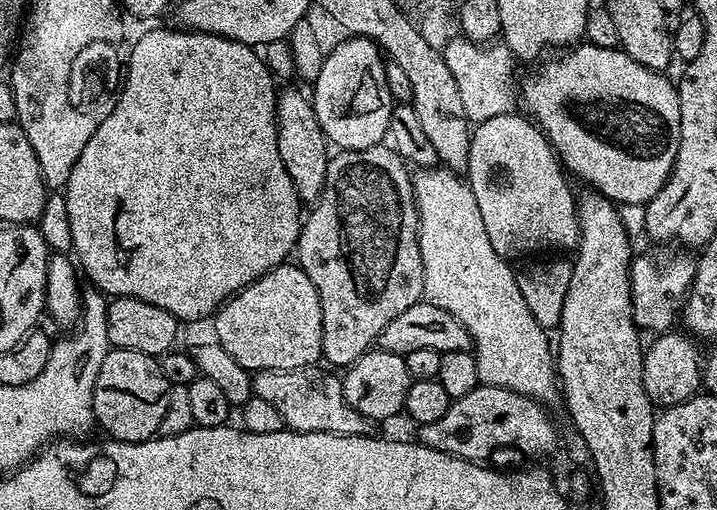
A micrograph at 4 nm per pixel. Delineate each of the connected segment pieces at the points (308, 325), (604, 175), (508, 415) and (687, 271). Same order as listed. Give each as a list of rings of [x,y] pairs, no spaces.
[[[285,262],[246,286],[215,313],[215,339],[242,367],[290,370],[315,365],[322,356],[322,306],[314,282],[295,263]]]
[[[581,42],[571,50],[563,54],[556,54],[553,60],[545,59],[540,69],[522,84],[522,104],[525,104],[527,115],[538,125],[541,132],[548,137],[548,140],[556,150],[556,155],[560,158],[560,163],[573,177],[585,180],[589,189],[601,192],[605,198],[615,202],[617,205],[637,204],[643,206],[662,190],[662,186],[668,180],[670,170],[674,166],[674,158],[678,154],[678,142],[680,141],[680,94],[675,83],[667,80],[664,72],[655,72],[630,58],[620,48],[603,48],[594,46],[587,42]]]
[[[480,384],[470,394],[453,400],[438,422],[419,425],[418,440],[427,448],[477,462],[487,461],[487,456],[499,448],[517,448],[528,456],[548,456],[562,440],[552,416],[537,400],[502,386]]]
[[[660,250],[657,256],[637,255],[632,261],[630,270],[630,286],[632,287],[632,317],[637,328],[647,330],[652,334],[663,334],[677,323],[678,313],[683,309],[684,301],[688,299],[688,289],[692,287],[692,279],[696,273],[696,260],[687,251],[668,252],[672,250]]]

